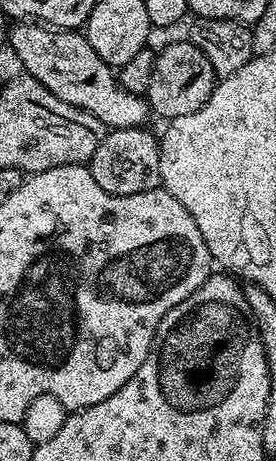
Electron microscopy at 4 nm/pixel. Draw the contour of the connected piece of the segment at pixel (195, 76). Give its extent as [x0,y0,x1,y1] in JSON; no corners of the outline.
[144,41,216,120]

